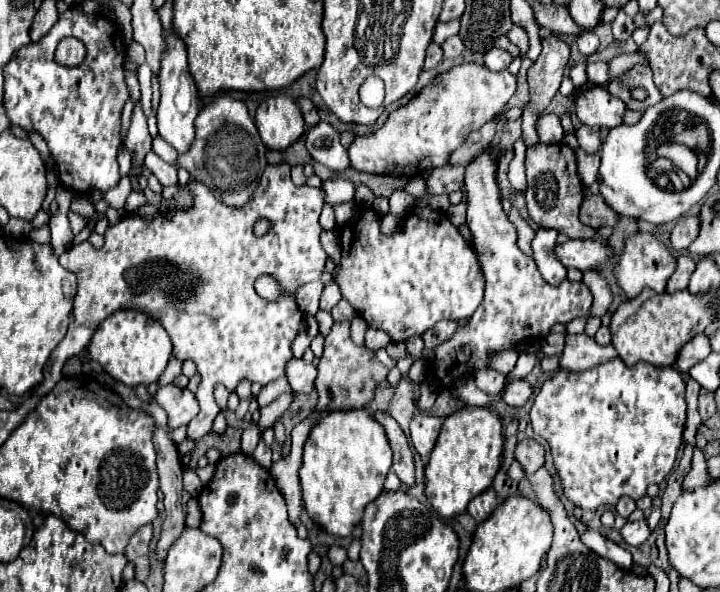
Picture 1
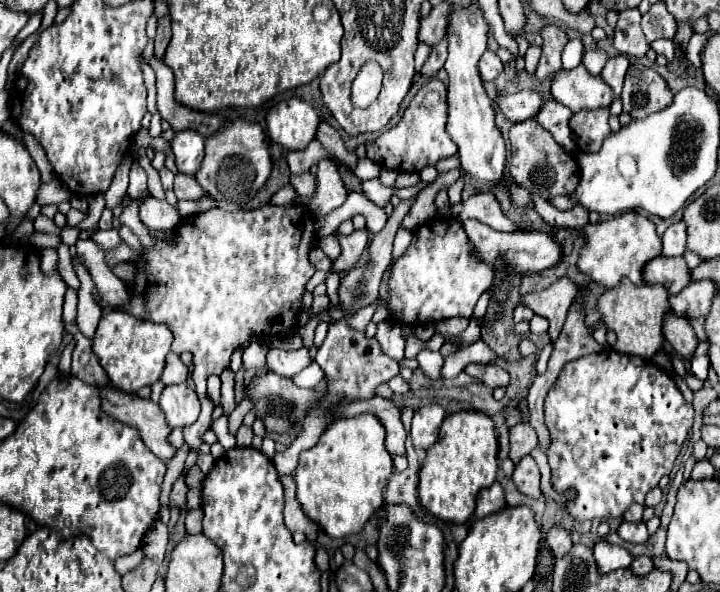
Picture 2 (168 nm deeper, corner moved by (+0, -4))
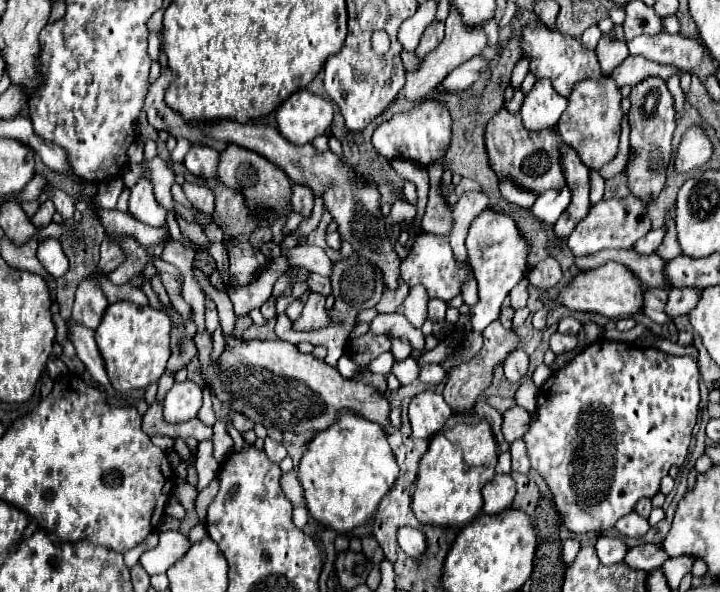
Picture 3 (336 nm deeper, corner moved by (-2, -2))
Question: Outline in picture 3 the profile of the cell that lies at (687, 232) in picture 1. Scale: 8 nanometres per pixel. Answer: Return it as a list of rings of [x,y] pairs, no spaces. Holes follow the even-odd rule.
[[[663,226],[663,228],[657,228],[657,230],[651,230],[647,236],[643,236],[643,238],[635,244],[635,250],[637,250],[639,254],[655,254],[657,248],[661,246],[665,234],[667,234],[667,228],[665,228],[665,226]]]

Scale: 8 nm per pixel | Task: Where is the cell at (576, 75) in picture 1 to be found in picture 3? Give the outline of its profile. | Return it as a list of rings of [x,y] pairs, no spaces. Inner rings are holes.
[[[603,36],[595,48],[597,52],[597,58],[599,58],[599,64],[601,64],[601,70],[605,76],[611,74],[613,68],[617,68],[627,56],[629,56],[629,50],[627,50],[627,44],[621,42],[621,40],[615,40],[611,36]]]

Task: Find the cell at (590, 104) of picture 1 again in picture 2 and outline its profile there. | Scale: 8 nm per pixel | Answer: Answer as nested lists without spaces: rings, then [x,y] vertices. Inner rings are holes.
[[[583,64],[573,70],[557,70],[551,78],[551,96],[571,112],[581,108],[597,110],[613,102],[611,88],[601,80],[601,76],[589,74]]]

